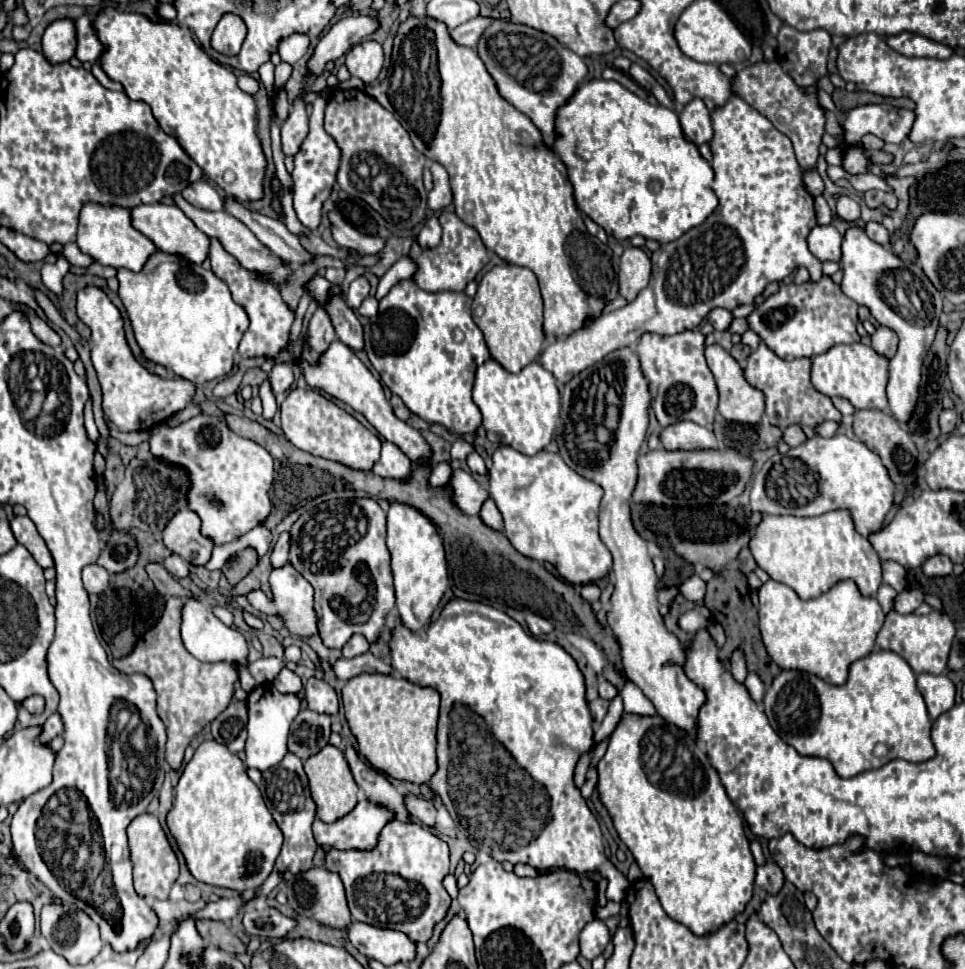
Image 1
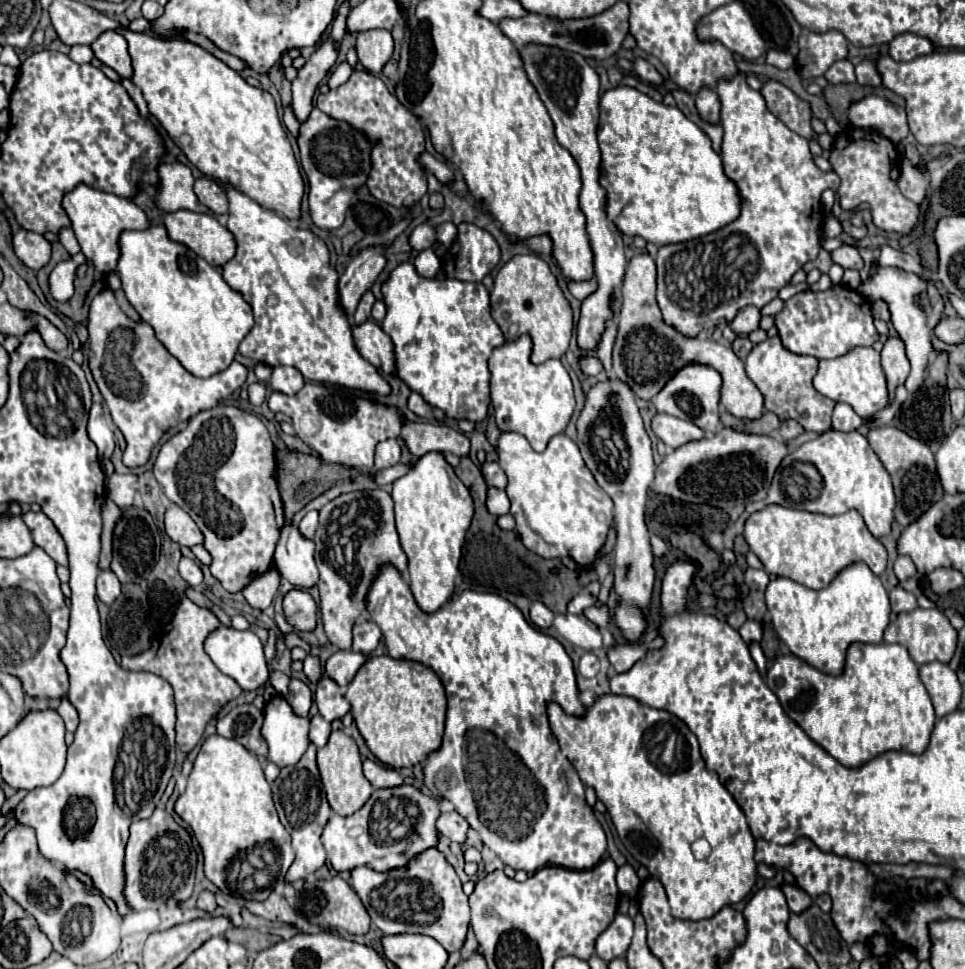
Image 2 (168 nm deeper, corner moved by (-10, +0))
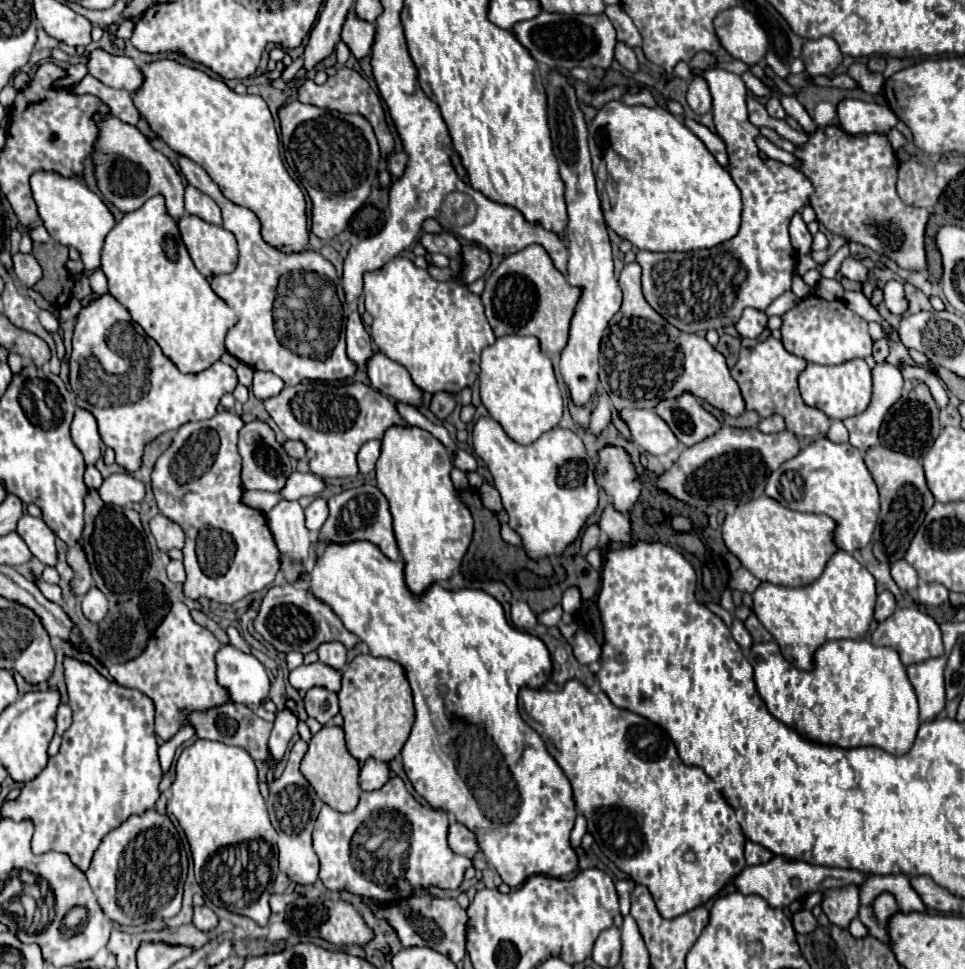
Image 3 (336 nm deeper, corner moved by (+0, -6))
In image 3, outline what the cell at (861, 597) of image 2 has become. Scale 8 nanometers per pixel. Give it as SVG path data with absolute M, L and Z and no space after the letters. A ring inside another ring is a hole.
M836 551L826 563L824 573L808 587L790 589L760 583L752 593L754 613L780 645L782 655L798 669L814 667L814 653L834 639L864 639L874 619L876 587L874 577L846 551Z

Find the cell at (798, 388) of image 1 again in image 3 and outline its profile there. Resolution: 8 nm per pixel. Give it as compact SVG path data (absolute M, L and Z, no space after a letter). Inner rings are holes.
M768 337L766 341L758 343L752 349L740 349L740 359L732 367L732 377L740 385L746 407L756 411L762 419L778 413L784 417L788 431L792 431L796 437L814 437L818 433L826 435L830 427L830 419L820 409L806 405L798 391L798 375L804 369L806 369L806 361L802 357L788 353L782 341Z

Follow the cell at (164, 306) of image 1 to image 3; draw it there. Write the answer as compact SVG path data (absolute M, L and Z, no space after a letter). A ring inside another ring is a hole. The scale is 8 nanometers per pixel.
M156 195L148 199L140 209L126 213L122 221L108 233L102 249L102 271L108 279L110 295L118 299L138 323L148 337L152 337L162 353L178 367L182 373L206 371L226 353L226 333L238 323L234 309L220 299L210 287L208 279L194 267L182 239L176 221L164 211L164 197Z

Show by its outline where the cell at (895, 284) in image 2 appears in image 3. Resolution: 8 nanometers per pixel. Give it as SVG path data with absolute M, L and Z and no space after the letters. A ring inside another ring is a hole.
M888 281L884 285L884 299L886 299L886 307L892 315L902 317L908 311L908 299L906 299L906 291L904 291L904 283Z

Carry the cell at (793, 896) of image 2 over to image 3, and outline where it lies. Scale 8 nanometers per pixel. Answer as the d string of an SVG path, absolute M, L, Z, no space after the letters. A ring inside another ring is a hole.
M798 909L792 915L792 925L794 925L796 933L808 933L808 931L814 931L814 927L818 923L816 923L816 919L812 917L812 913L808 909Z

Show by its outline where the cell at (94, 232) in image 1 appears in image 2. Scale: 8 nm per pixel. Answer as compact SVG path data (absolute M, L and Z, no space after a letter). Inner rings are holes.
M78 185L70 193L66 193L62 199L62 207L72 223L72 231L82 247L82 253L92 261L98 273L114 271L118 257L120 257L118 237L124 229L146 229L148 227L148 217L130 199L118 197L114 193L106 193L100 189L92 189L88 185Z

